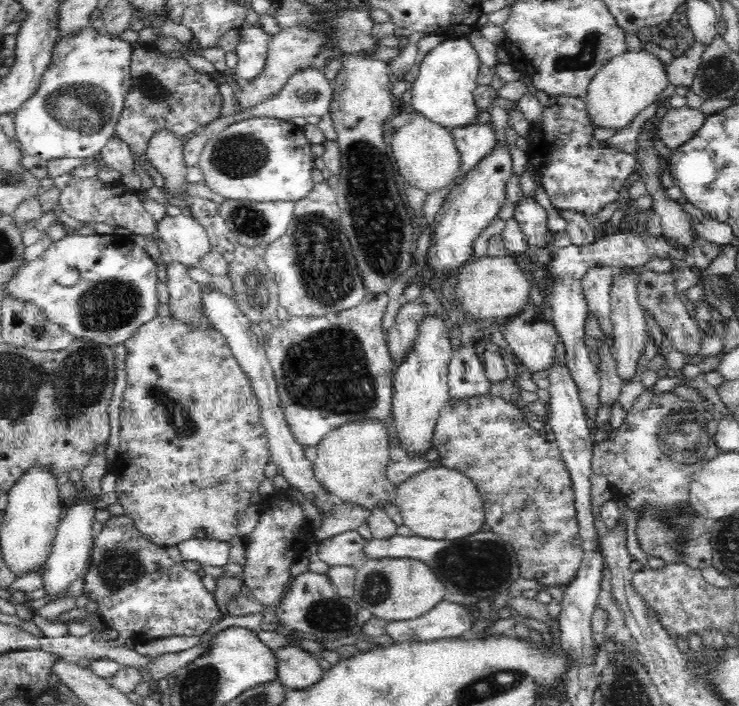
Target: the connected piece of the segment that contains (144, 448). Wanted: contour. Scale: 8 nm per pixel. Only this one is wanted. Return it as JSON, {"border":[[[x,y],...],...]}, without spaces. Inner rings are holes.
{"border":[[[158,315],[154,320],[143,324],[139,332],[125,342],[125,347],[127,350],[125,356],[127,383],[119,406],[120,453],[116,461],[116,466],[120,467],[116,495],[118,495],[118,503],[122,506],[125,516],[132,520],[134,527],[141,534],[152,539],[152,542],[159,543],[160,546],[177,545],[179,542],[194,538],[232,540],[238,536],[242,512],[252,504],[252,494],[258,492],[260,484],[265,480],[264,468],[271,462],[269,438],[263,425],[262,402],[252,386],[251,376],[240,366],[223,331],[218,330],[209,321],[192,322],[173,316]]]}

